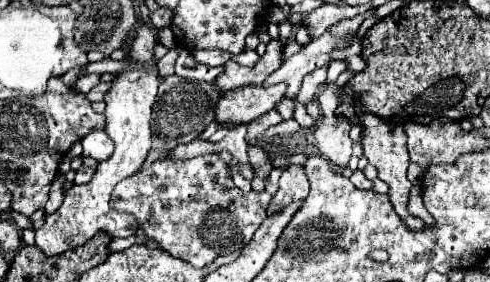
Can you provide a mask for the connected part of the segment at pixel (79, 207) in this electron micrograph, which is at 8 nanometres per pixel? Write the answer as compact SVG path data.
M144 23L136 29L136 35L128 41L126 47L130 49L130 59L132 59L132 61L138 61L138 63L140 63L140 61L146 61L148 65L146 65L146 69L128 69L128 71L122 71L122 73L112 81L112 89L110 89L110 91L106 93L106 97L104 97L104 101L106 101L106 111L104 111L104 115L106 115L106 123L108 123L108 125L106 125L106 133L110 135L110 139L112 139L114 145L116 145L112 157L106 159L106 161L102 161L102 163L98 163L96 175L94 175L94 179L92 179L90 183L86 183L86 185L72 185L72 187L66 191L66 195L64 195L62 207L60 207L56 213L48 215L48 217L46 217L46 223L44 223L40 229L36 229L36 247L38 247L44 255L48 255L48 257L52 257L52 255L62 255L62 253L66 253L66 251L70 251L70 249L74 249L74 247L80 247L82 243L86 243L86 239L90 239L90 235L94 235L94 231L108 231L108 233L110 233L110 227L114 227L116 233L110 233L110 235L116 235L116 237L130 237L130 235L134 235L134 233L138 231L138 221L134 219L134 215L114 211L114 209L108 205L108 201L110 201L110 195L112 195L112 189L116 187L116 183L120 183L122 179L126 179L126 177L130 177L130 175L136 175L136 173L142 169L142 163L146 161L146 155L148 155L150 145L152 145L152 127L150 127L150 119L152 119L152 105L154 105L154 101L156 101L156 91L158 91L158 85L160 85L156 61L152 59L152 47L156 45L156 33L158 33L156 27L150 29L150 27L146 27Z

